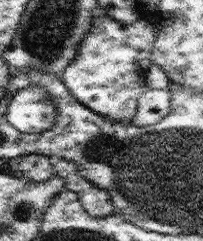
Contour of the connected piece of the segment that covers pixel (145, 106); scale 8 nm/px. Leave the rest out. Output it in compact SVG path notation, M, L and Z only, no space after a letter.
M170 84L170 88L166 90L150 90L150 88L144 90L144 94L138 98L138 106L136 106L132 124L134 126L154 126L164 116L168 116L170 104L172 104L170 94L176 90L178 90L176 84Z

